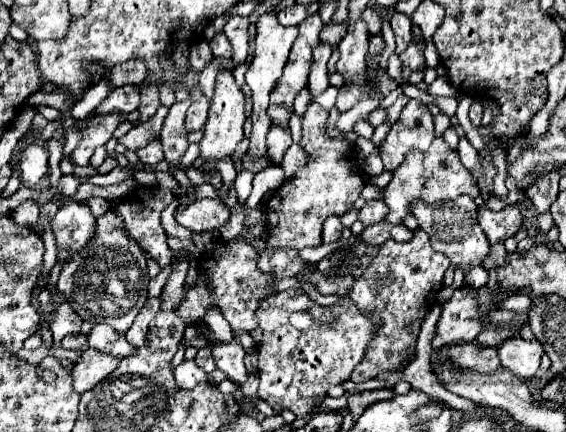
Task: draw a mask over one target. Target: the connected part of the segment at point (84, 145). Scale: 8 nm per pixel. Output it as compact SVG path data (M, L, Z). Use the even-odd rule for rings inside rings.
M107 113L107 115L93 115L89 119L75 121L75 127L83 133L83 137L75 147L75 151L69 155L71 161L75 165L87 165L93 151L105 145L113 137L117 125L125 119L127 119L125 113Z

